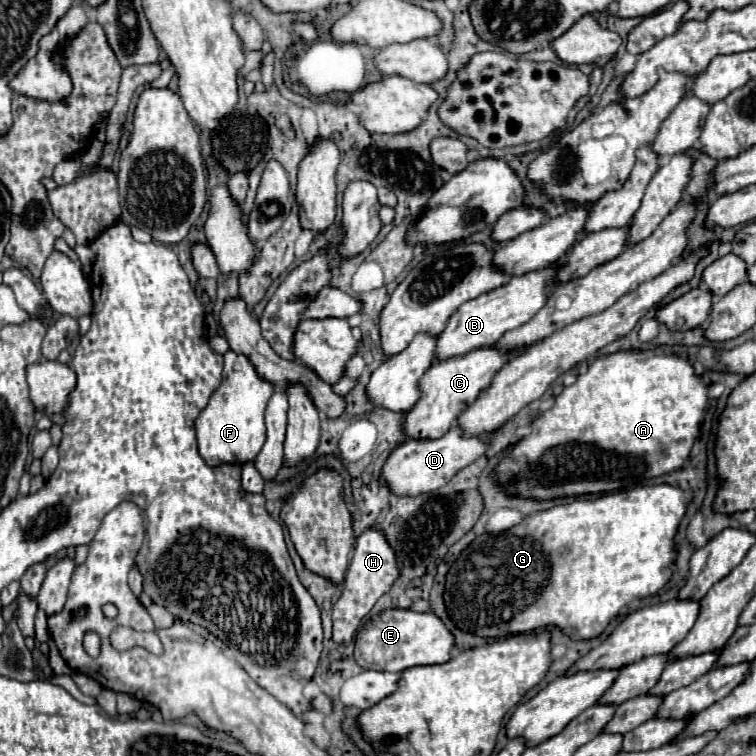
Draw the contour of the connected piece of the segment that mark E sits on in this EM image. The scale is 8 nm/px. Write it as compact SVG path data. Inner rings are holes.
M389 609L371 617L355 637L355 661L363 669L405 671L417 665L437 665L451 659L455 647L453 633L431 611L419 613L411 609Z

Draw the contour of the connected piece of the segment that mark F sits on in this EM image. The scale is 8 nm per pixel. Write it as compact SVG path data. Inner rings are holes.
M227 351L223 357L223 381L195 421L199 453L213 467L221 463L253 461L265 441L265 407L275 393L275 385L259 377L247 355Z

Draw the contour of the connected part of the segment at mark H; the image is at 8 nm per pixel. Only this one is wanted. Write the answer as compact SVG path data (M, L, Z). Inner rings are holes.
M365 529L355 539L353 559L345 575L343 593L333 607L333 641L337 645L349 645L363 621L363 617L373 609L377 599L381 599L399 577L399 565L395 561L395 551L391 549L387 537L379 529Z

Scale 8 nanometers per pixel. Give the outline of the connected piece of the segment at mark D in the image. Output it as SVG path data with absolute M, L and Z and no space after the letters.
M453 425L439 439L407 439L399 445L383 465L381 481L387 483L395 495L421 495L435 491L451 481L451 477L463 467L479 459L491 443L491 435L463 435L463 429Z

